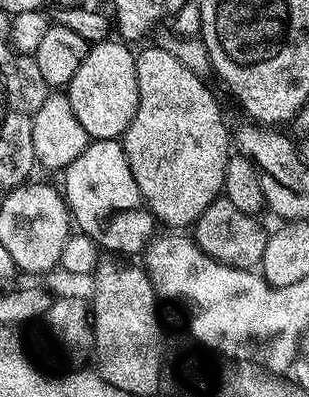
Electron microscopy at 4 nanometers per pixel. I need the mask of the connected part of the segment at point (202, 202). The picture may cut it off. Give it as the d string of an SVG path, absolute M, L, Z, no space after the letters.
M150 46L139 52L137 81L139 106L123 137L127 166L131 166L131 174L135 174L135 186L139 186L139 194L145 207L152 212L154 221L161 223L162 220L169 230L185 230L196 224L203 210L222 195L231 155L231 128L225 125L206 81L187 70L179 58L167 54L162 48Z

